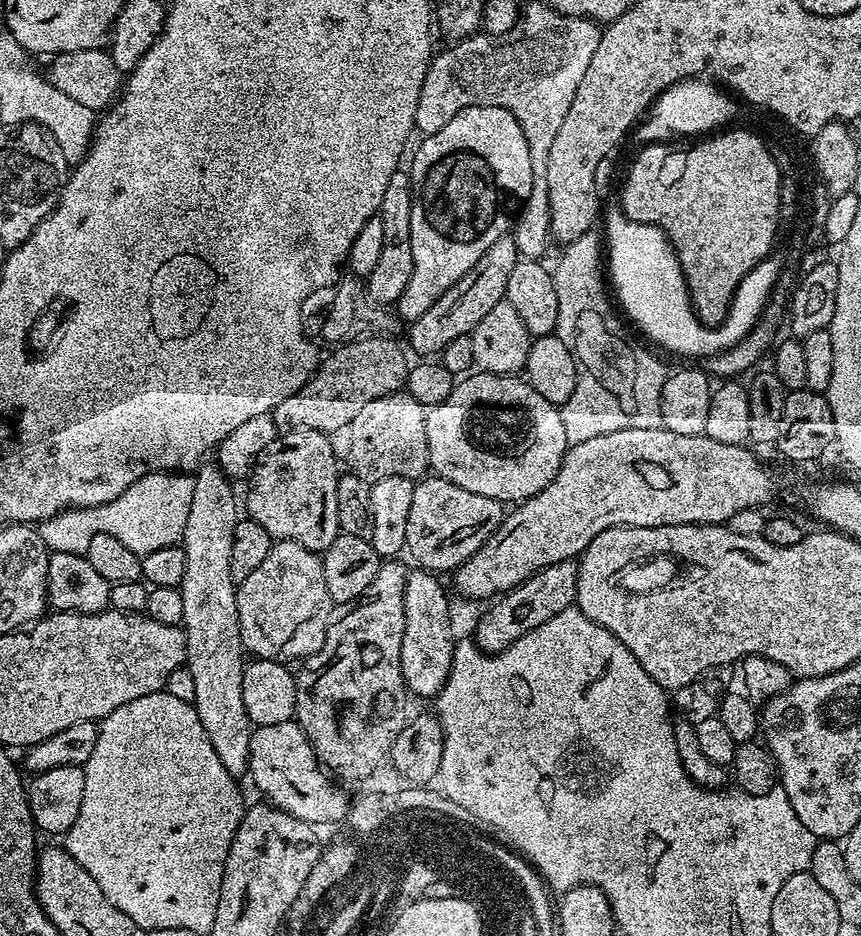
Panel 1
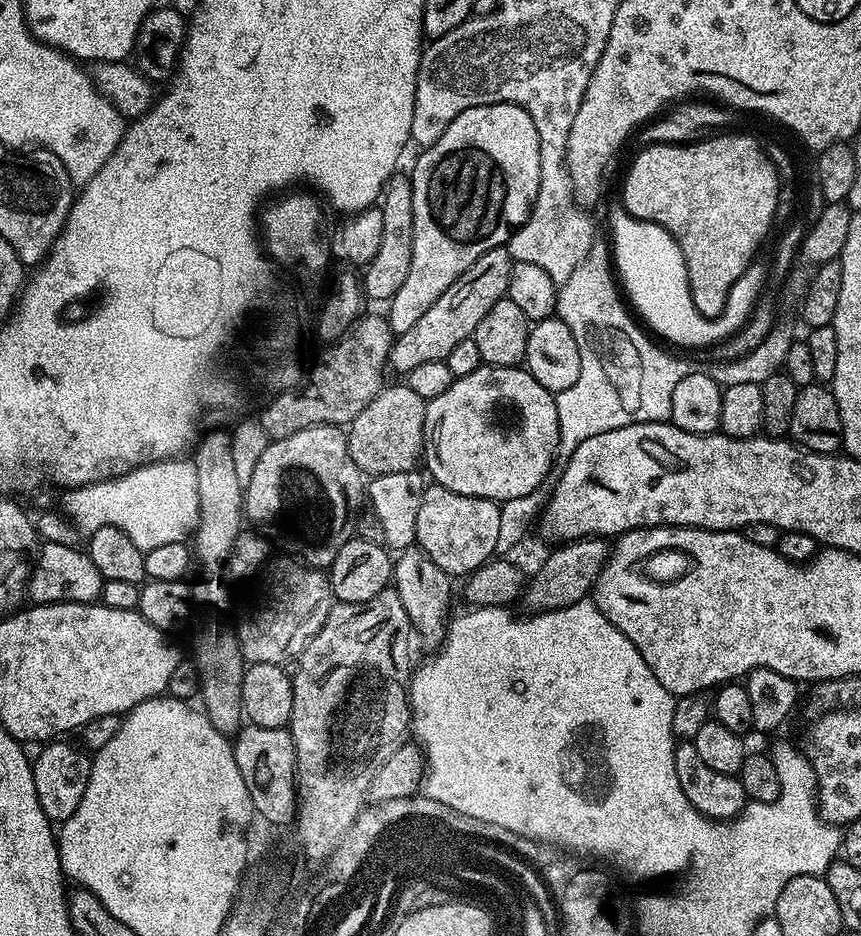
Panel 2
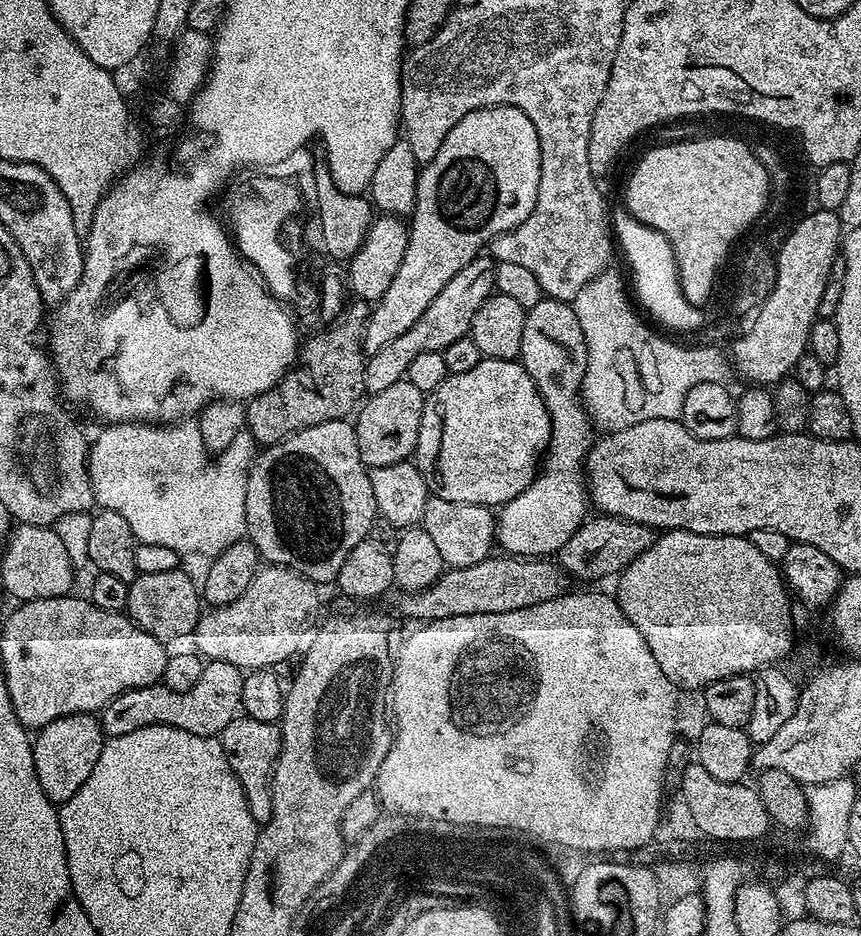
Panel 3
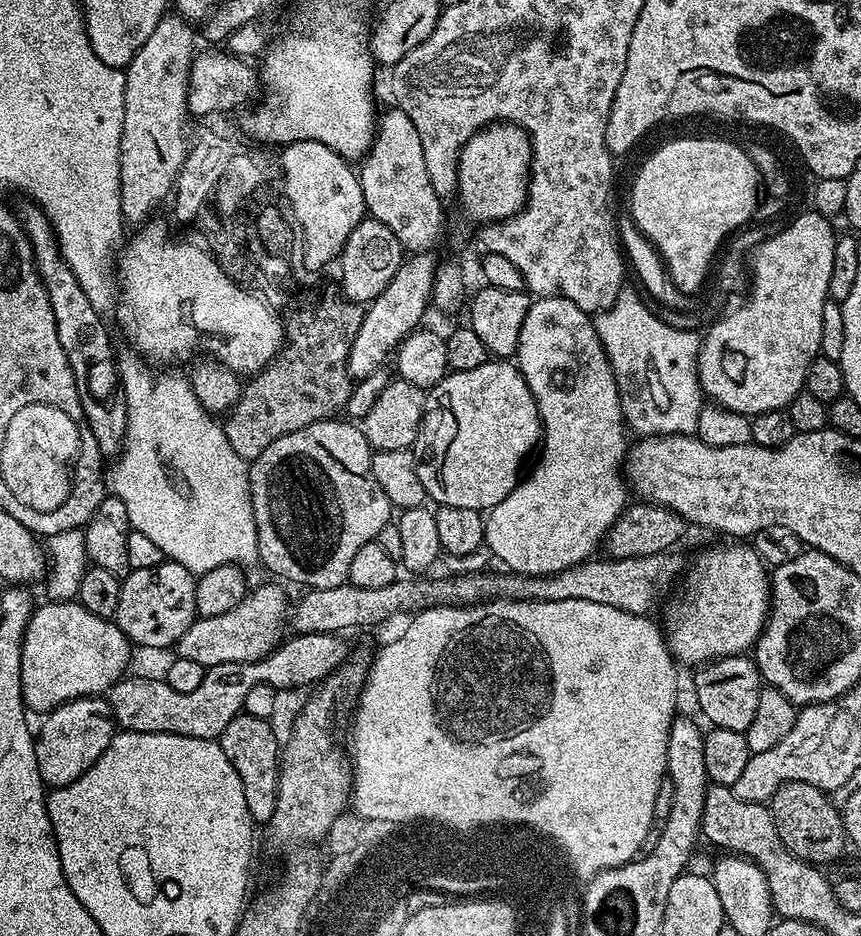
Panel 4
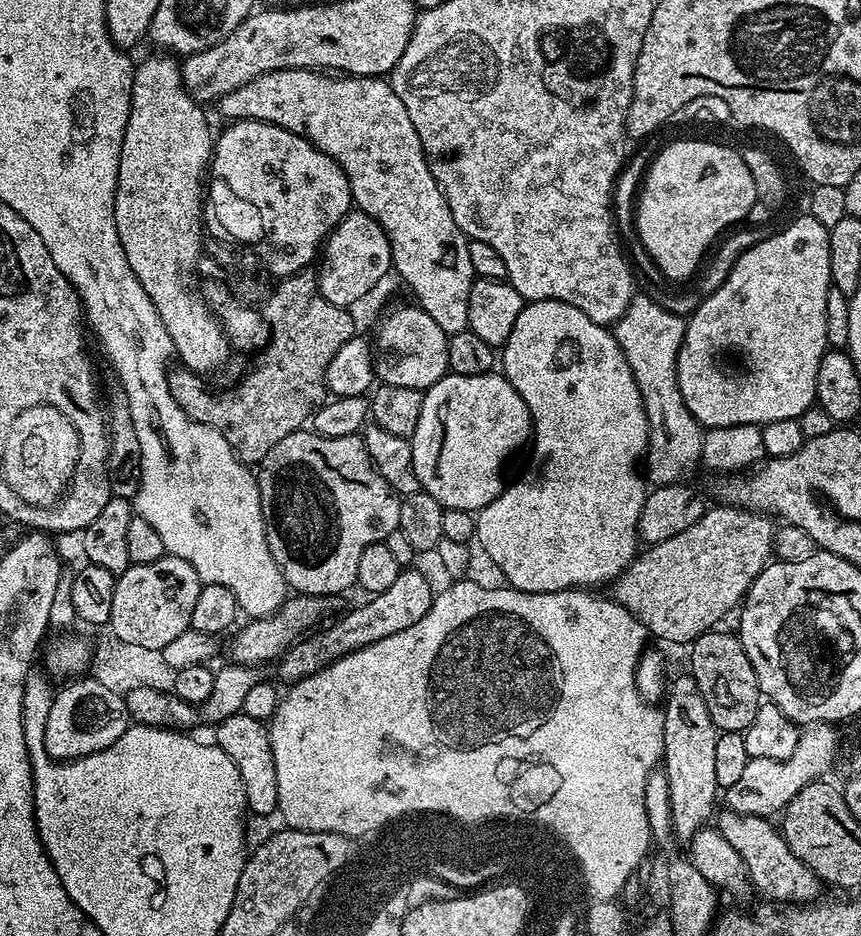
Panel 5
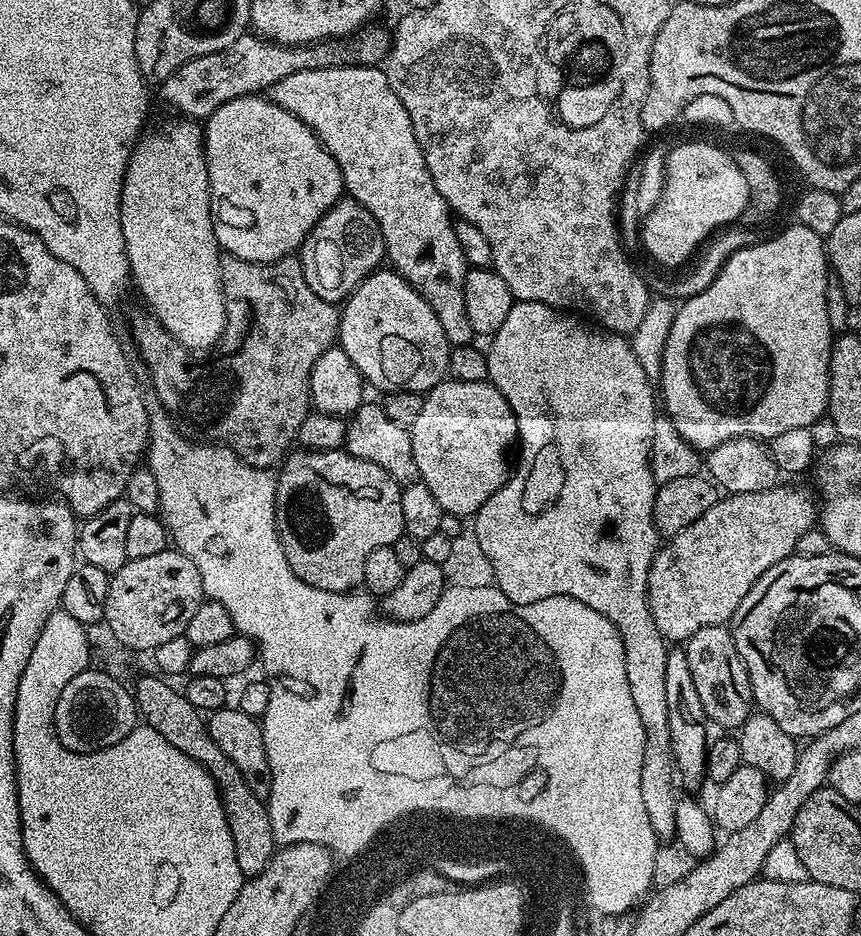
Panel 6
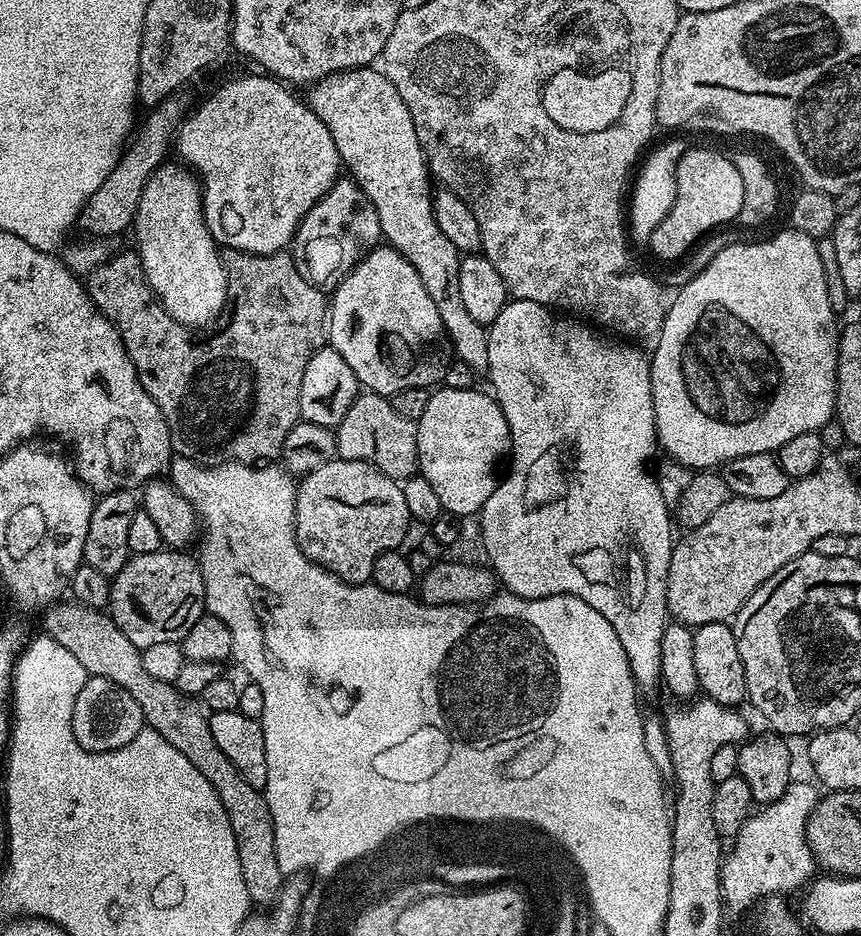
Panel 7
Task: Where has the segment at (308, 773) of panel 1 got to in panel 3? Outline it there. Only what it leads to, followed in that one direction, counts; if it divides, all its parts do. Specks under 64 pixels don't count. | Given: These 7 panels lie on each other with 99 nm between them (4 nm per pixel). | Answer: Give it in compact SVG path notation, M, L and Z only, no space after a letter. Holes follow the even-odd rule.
M241 714L235 716L230 726L220 732L218 739L230 769L234 770L245 792L250 814L260 826L267 824L272 819L272 772L276 769L276 759L280 756L279 723L258 722L258 718Z

